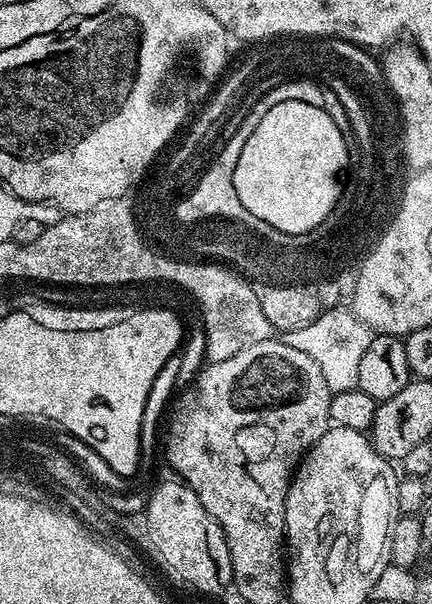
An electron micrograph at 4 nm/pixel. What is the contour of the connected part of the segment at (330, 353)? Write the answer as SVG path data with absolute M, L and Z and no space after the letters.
M335 307L318 315L312 323L297 329L286 330L282 340L294 351L302 351L302 355L310 355L314 363L318 363L318 371L322 371L322 379L326 379L326 387L331 393L341 393L356 388L358 383L358 366L362 363L362 354L370 347L373 330L362 329L356 323L356 314L346 315L346 307Z

